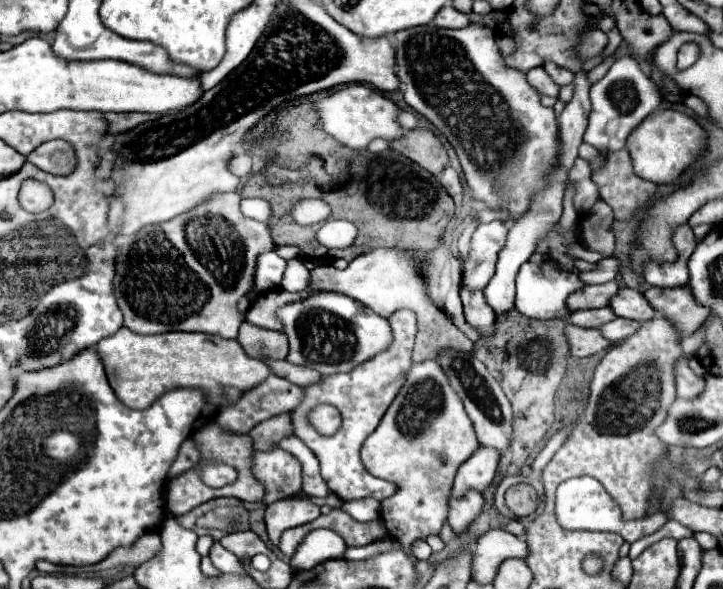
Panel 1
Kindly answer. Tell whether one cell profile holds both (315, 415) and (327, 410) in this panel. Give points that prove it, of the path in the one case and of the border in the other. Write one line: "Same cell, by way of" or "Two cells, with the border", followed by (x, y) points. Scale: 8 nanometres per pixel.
Same cell, by way of (321, 414)

